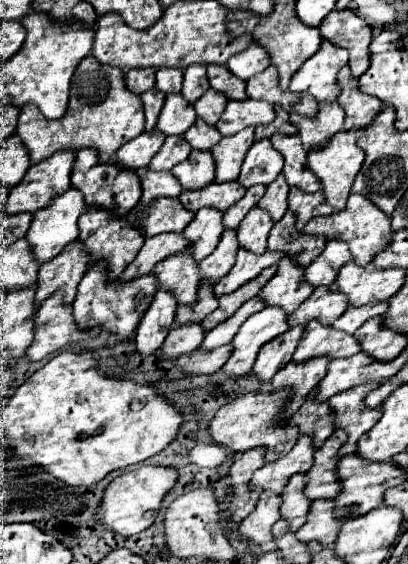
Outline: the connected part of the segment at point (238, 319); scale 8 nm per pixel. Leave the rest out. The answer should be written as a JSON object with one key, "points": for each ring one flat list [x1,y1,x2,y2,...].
{"points":[[256,296,254,300,248,300,234,316,230,316,228,320,224,320,222,324,218,324,214,330,210,330,200,346,200,350,210,350,210,348,218,348,218,346,224,346,224,344,230,344,234,334,240,330,240,326,252,316,256,314,258,310,262,310,266,304,262,302,260,296]]}

